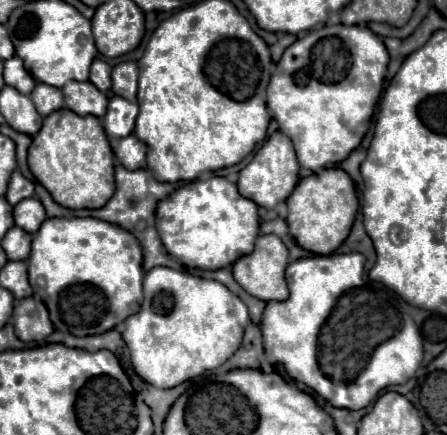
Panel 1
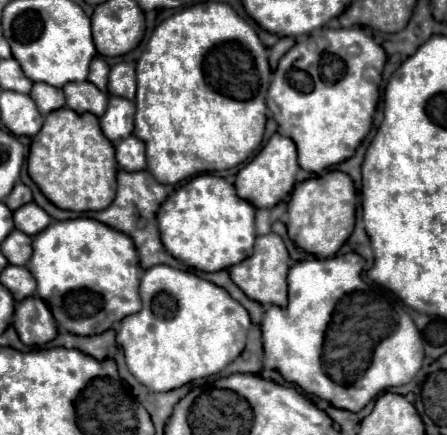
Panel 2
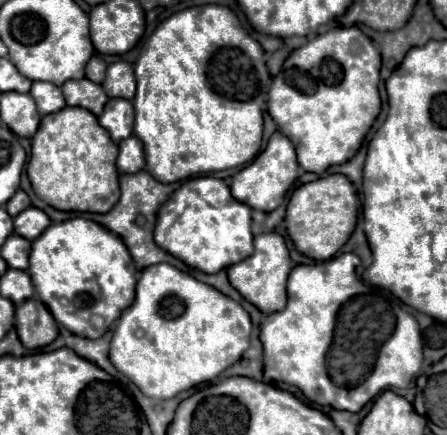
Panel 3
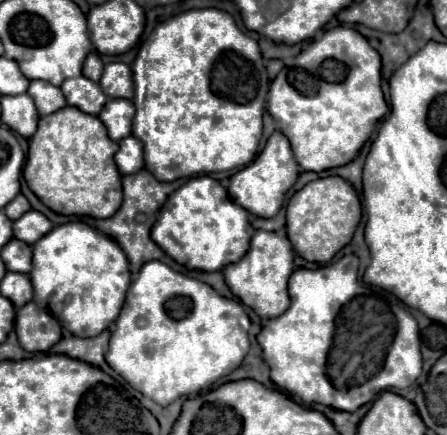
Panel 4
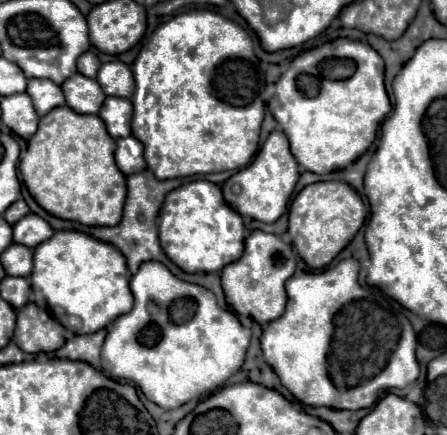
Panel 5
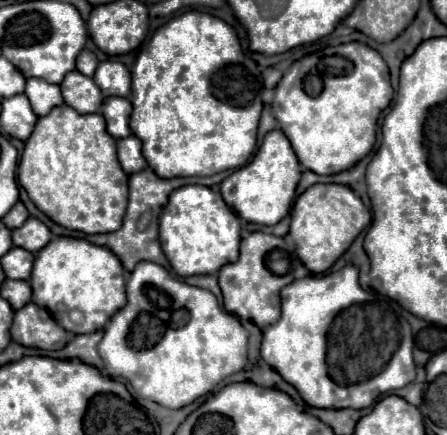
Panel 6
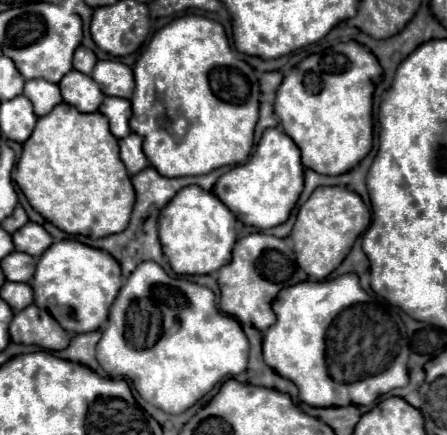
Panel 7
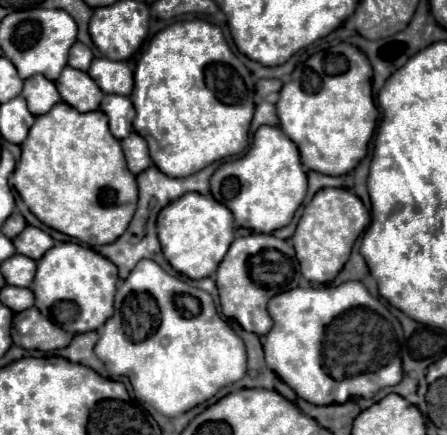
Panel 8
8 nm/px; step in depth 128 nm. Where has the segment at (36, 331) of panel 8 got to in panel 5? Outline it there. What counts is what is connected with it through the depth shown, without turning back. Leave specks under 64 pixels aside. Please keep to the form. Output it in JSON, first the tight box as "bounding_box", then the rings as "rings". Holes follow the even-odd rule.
{"bounding_box":[14,304,64,352],"rings":[[[26,304],[20,312],[38,312],[18,314],[14,342],[24,352],[52,352],[64,344],[64,326],[54,318],[46,318],[36,304]]]}

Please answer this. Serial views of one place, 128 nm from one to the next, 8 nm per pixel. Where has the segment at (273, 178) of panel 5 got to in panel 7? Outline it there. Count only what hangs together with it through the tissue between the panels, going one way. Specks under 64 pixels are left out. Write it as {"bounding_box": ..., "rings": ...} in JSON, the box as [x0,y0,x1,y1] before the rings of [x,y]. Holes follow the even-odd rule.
{"bounding_box":[214,126,304,230],"rings":[[[274,126],[264,130],[256,152],[244,162],[228,170],[214,184],[214,194],[230,208],[230,212],[244,224],[268,230],[278,224],[284,224],[290,218],[292,208],[296,206],[304,188],[304,168],[300,162],[300,148],[294,140]]]}

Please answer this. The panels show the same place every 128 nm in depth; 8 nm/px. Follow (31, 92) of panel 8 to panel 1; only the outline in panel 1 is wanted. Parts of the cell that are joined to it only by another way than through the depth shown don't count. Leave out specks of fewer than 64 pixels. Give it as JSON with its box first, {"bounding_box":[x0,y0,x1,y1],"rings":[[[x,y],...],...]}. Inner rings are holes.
{"bounding_box":[32,84,64,116],"rings":[[[36,84],[36,88],[32,90],[32,102],[36,104],[36,110],[42,116],[48,116],[54,110],[60,110],[64,106],[64,96],[60,88],[52,88],[48,84]]]}

